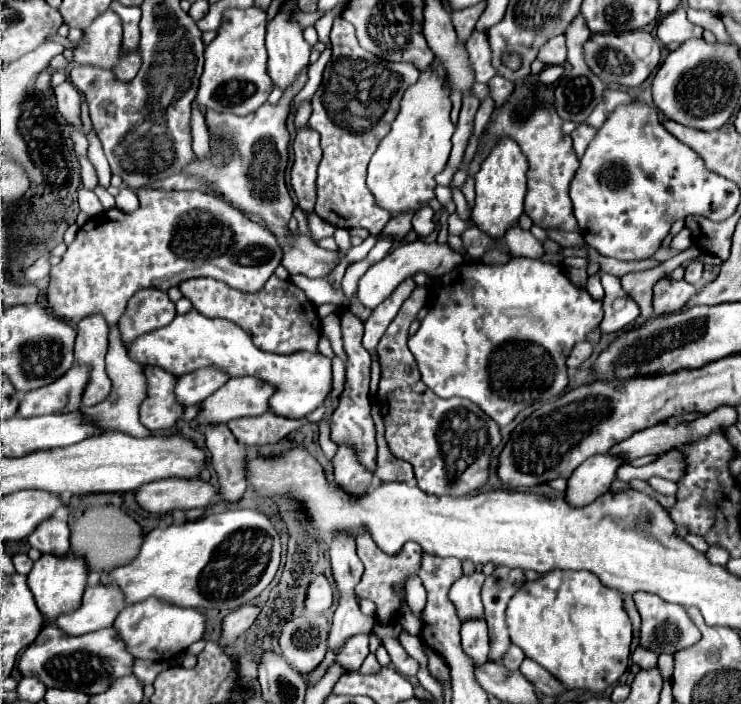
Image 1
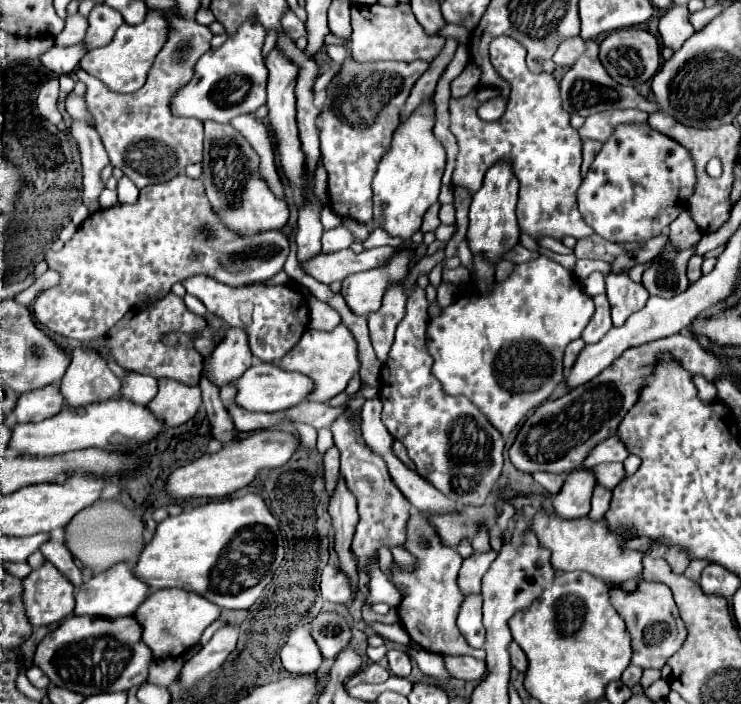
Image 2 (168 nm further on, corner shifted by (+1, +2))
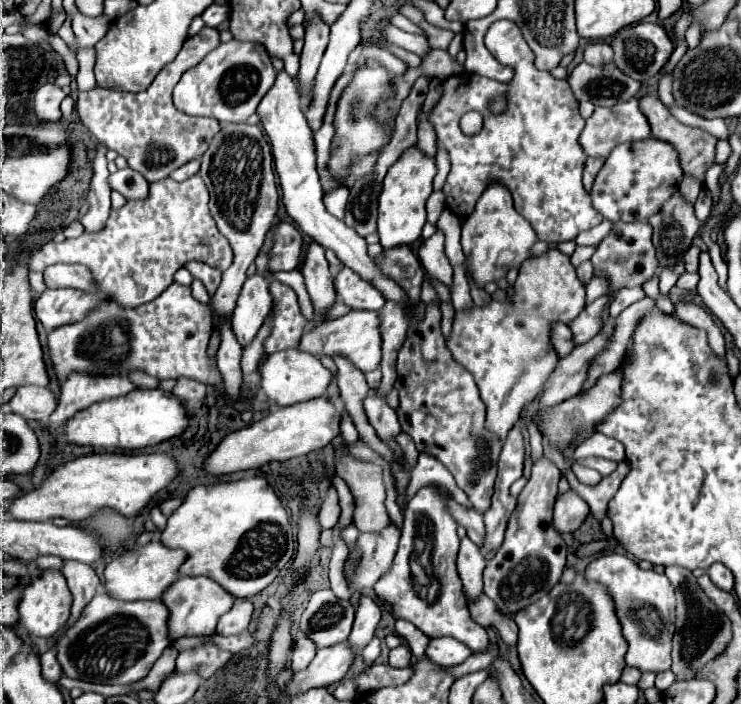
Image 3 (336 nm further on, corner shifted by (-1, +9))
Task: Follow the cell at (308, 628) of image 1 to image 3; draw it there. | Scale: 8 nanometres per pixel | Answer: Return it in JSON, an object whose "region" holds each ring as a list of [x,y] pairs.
{"region":[[[300,635],[294,643],[294,651],[292,651],[292,669],[300,671],[306,669],[308,663],[314,659],[316,655],[316,643],[310,643],[310,639],[306,639],[306,635]]]}

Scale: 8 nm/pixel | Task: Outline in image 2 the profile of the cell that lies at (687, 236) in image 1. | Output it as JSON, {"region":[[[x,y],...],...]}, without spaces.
{"region":[[[608,274],[606,276],[606,294],[612,306],[612,322],[614,326],[622,326],[626,318],[640,308],[644,308],[648,300],[648,290],[642,284],[636,284],[628,278],[628,274]]]}

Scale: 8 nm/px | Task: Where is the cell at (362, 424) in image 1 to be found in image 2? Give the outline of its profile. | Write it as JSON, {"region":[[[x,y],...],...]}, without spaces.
{"region":[[[346,410],[340,418],[332,424],[334,444],[340,450],[340,474],[346,480],[348,490],[358,500],[358,524],[356,534],[352,540],[352,550],[360,558],[360,566],[364,572],[368,572],[368,558],[378,554],[380,546],[404,546],[404,534],[406,534],[406,520],[410,516],[410,502],[400,494],[400,490],[394,486],[394,482],[388,478],[388,470],[384,466],[382,458],[376,458],[368,446],[364,446],[364,440],[360,438],[360,426],[358,416],[352,416],[350,410]]]}

